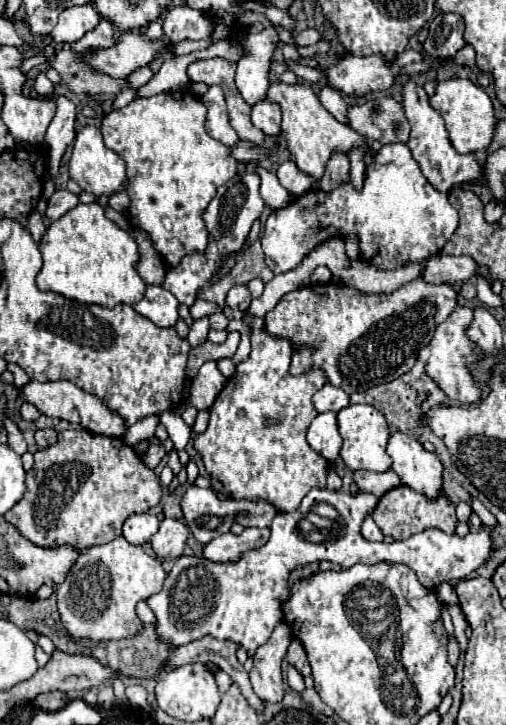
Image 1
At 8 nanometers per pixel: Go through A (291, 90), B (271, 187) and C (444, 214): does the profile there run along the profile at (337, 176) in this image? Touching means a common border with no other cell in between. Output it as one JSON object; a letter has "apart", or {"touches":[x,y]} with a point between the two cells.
{"A":{"touches":[328,159]},"B":"apart","C":{"touches":[333,188]}}

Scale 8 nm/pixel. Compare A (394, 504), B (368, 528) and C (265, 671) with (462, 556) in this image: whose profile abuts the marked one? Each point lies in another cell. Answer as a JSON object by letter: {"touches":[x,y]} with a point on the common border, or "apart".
{"A":{"touches":[425,529]},"B":{"touches":[363,535]},"C":{"touches":[267,640]}}

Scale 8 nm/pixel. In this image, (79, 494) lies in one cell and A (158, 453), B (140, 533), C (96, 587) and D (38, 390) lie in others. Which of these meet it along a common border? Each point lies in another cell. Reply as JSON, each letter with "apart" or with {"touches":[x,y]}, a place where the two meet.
{"A":{"touches":[144,464]},"B":{"touches":[129,516]},"C":{"touches":[103,543]},"D":{"touches":[101,434]}}

